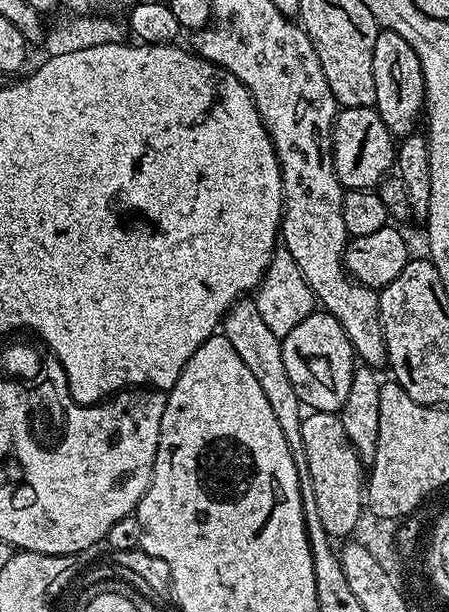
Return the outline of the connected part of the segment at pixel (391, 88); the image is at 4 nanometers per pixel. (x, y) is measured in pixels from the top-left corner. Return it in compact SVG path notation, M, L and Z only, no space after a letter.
M381 29L375 39L373 70L377 100L375 108L383 123L394 135L414 132L418 128L417 112L420 114L425 108L425 80L423 67L419 67L419 55L415 55L407 39L395 35L395 31L390 29Z

